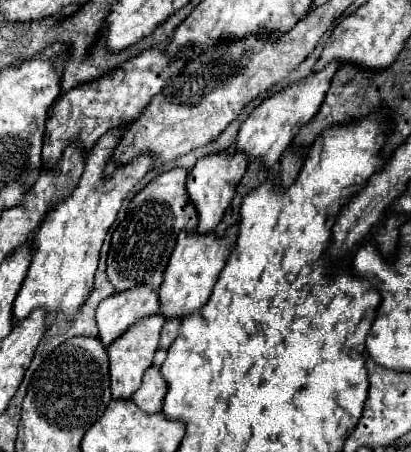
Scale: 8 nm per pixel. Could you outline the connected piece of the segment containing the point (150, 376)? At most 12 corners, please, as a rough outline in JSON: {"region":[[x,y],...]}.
{"region":[[149,367],[143,385],[133,395],[141,411],[161,411],[165,381]]}

